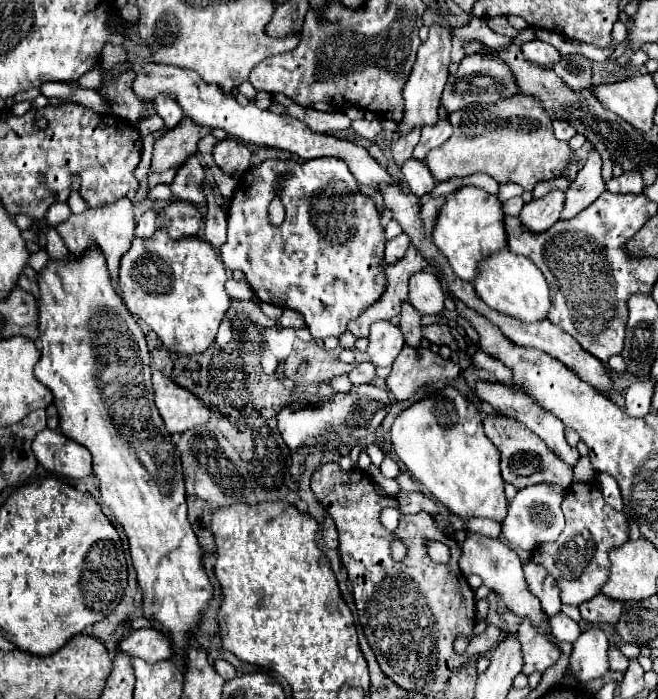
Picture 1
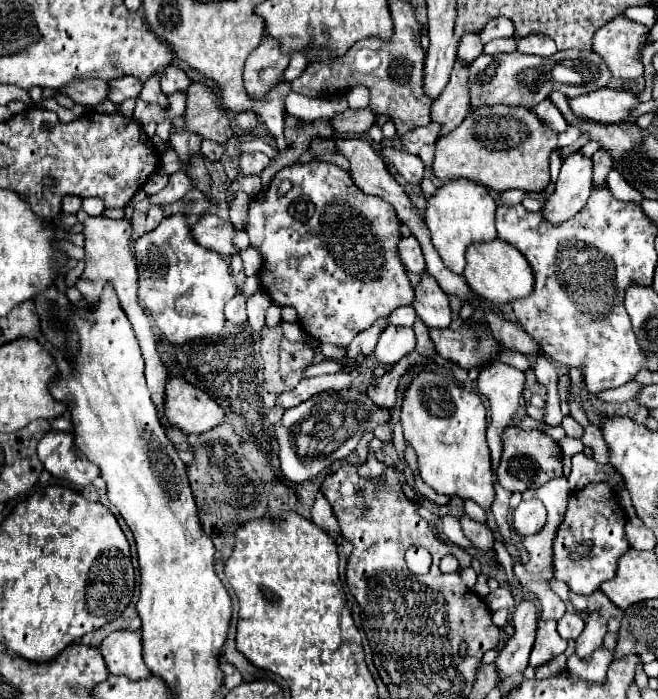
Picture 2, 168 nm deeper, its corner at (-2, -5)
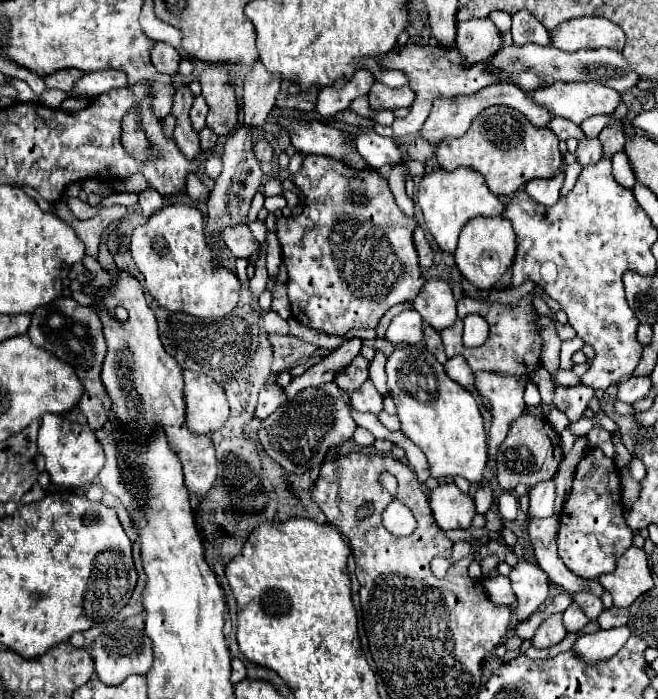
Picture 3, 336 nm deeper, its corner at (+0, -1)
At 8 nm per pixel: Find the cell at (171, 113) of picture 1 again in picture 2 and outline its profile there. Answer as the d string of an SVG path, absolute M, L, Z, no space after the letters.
M169 64L169 66L165 68L165 72L161 74L159 82L161 82L161 90L163 90L167 96L173 94L173 92L177 92L177 90L187 90L189 84L191 84L191 80L187 78L187 74L185 74L177 64Z

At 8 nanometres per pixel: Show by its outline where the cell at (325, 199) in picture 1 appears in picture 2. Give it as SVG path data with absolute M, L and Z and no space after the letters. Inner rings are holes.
M309 162L309 164L293 164L293 166L287 166L283 168L281 172L277 172L277 176L273 178L271 186L267 188L267 194L263 198L255 198L251 208L249 208L249 222L247 222L247 234L251 238L251 246L259 248L261 256L263 256L263 266L261 266L261 284L263 284L263 290L269 294L269 298L279 304L279 306L293 306L297 310L297 316L299 316L299 324L301 328L311 336L315 338L317 342L325 344L335 344L335 346L347 346L355 334L359 334L361 330L369 328L375 320L379 318L385 318L391 314L391 310L399 308L399 306L405 306L405 304L411 304L413 302L413 286L411 286L411 280L409 280L409 274L407 274L407 268L399 262L399 252L397 252L397 244L401 240L401 232L399 232L399 218L395 214L395 208L385 202L383 198L375 198L375 196L367 196L363 194L355 184L353 180L349 178L349 174L335 166L335 164L329 164L329 162ZM283 180L289 180L291 182L291 190L287 194L279 194L279 184ZM297 204L301 204L303 208L299 210L293 210Z

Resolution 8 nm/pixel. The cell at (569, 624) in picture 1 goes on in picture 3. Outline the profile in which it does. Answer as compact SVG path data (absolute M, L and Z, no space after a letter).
M575 602L563 612L563 626L567 632L579 632L587 622L589 618L583 614L583 610Z

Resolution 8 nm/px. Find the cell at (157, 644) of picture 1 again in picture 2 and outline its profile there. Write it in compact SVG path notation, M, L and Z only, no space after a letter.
M141 630L111 632L99 650L105 658L109 674L125 676L131 680L143 680L151 676L141 658Z

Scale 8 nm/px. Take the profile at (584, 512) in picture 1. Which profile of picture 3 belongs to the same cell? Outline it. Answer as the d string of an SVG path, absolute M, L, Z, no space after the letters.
M591 448L579 462L573 488L559 514L557 546L563 564L585 580L595 580L615 568L617 558L631 546L633 530L623 518L621 478L617 466L599 448Z

